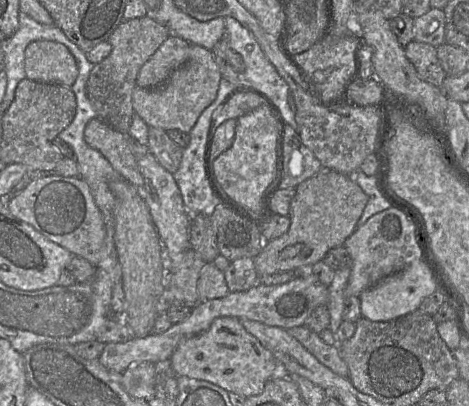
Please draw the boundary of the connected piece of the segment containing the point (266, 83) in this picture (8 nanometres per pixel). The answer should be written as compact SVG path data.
M224 17L224 19L230 46L242 57L245 64L245 70L242 73L238 73L241 84L250 85L253 90L266 97L277 108L285 123L297 132L295 120L296 104L288 84L268 61L252 33L236 19L232 17Z

